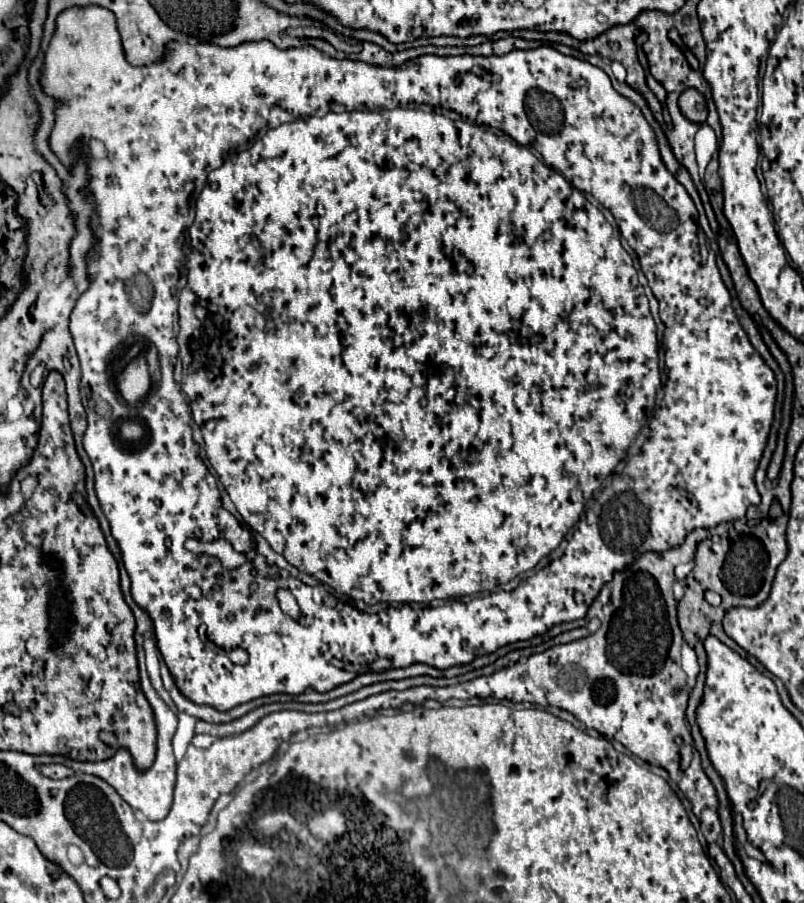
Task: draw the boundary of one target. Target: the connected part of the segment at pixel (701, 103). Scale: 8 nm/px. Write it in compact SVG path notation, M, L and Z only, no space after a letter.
M686 89L680 99L678 99L678 107L682 111L682 115L692 121L692 123L704 123L708 117L708 109L706 109L706 99L696 91L696 89Z

